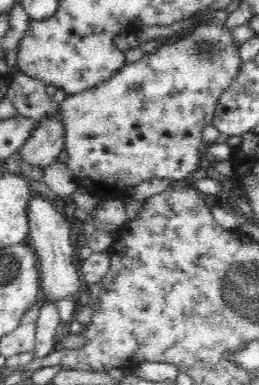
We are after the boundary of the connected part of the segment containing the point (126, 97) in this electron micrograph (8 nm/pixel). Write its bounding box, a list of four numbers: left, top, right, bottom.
[53,18,243,201]

